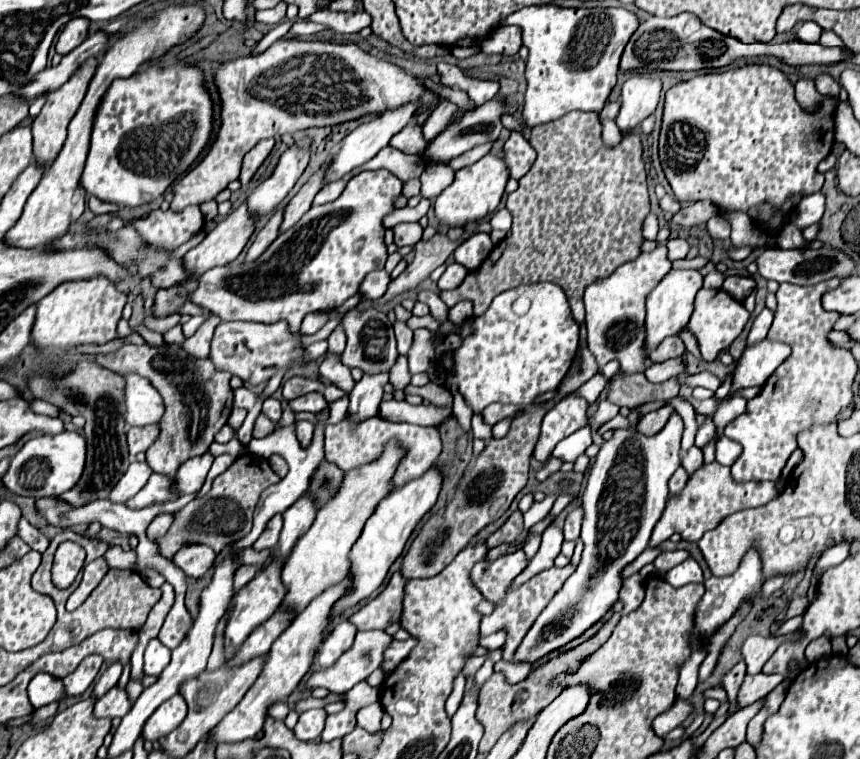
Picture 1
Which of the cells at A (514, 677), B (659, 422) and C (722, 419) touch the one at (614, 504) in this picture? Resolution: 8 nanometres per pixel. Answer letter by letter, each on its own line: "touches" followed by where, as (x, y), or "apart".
A: touches (521, 662)
B: touches (650, 435)
C: apart

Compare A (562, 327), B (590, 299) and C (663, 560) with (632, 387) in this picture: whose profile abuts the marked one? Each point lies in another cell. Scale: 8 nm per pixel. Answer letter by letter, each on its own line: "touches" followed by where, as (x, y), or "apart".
A: apart
B: touches (630, 373)
C: apart

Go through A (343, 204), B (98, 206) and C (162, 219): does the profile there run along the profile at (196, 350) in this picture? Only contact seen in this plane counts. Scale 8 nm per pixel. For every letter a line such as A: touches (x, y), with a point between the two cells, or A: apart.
A: touches (216, 316)
B: apart
C: apart

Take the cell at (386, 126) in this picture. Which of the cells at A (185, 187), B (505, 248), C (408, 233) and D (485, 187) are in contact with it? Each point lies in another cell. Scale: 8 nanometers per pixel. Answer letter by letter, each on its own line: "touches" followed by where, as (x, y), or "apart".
A: touches (400, 104)
B: apart
C: apart
D: apart

